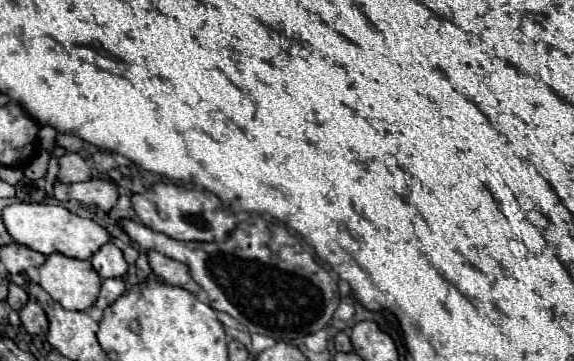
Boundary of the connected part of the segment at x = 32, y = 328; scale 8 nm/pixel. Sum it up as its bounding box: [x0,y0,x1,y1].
[19,299,49,335]

